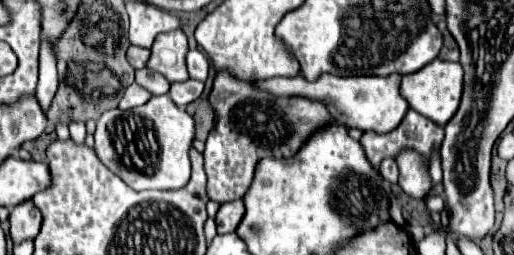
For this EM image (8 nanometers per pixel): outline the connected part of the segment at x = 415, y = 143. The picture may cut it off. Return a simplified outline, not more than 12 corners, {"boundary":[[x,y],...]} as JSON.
{"boundary":[[409,110],[387,134],[363,132],[361,146],[379,162],[405,148],[425,164],[441,148],[443,128]]}

